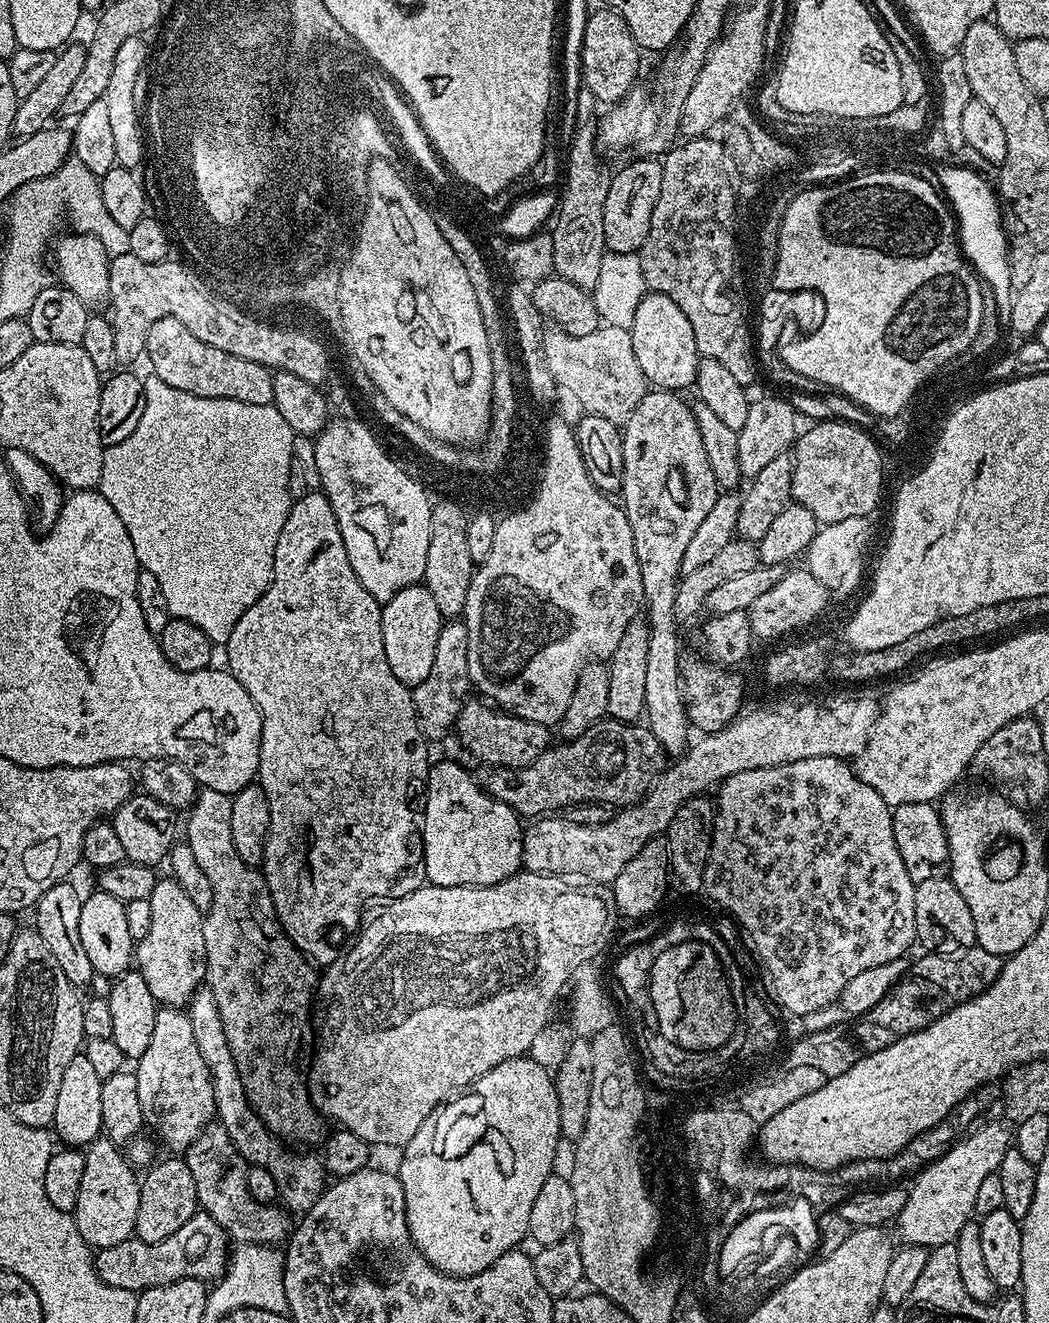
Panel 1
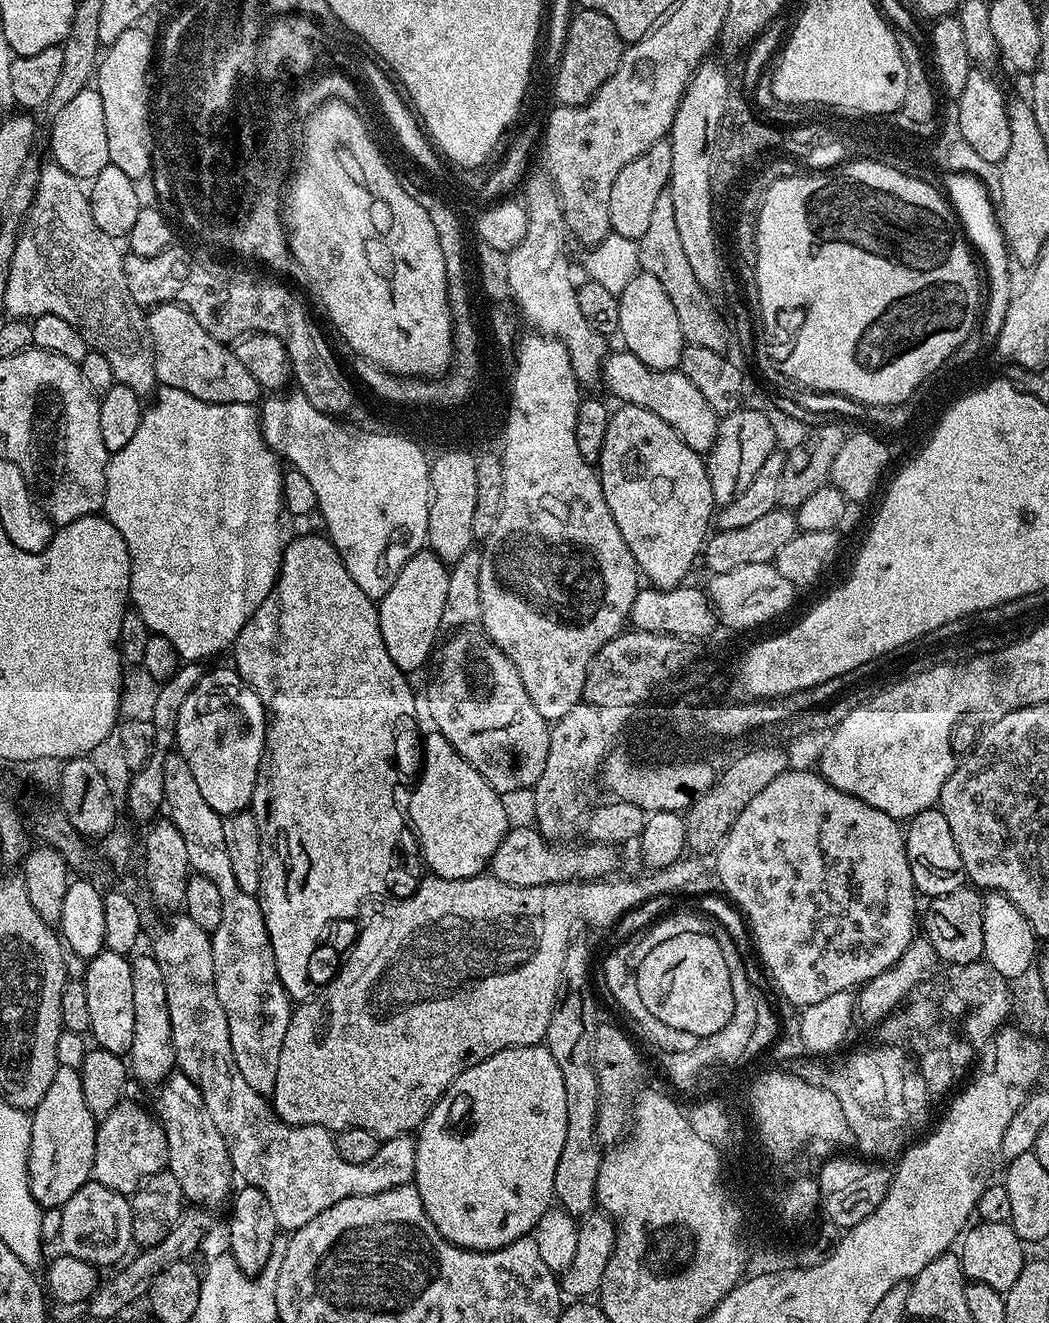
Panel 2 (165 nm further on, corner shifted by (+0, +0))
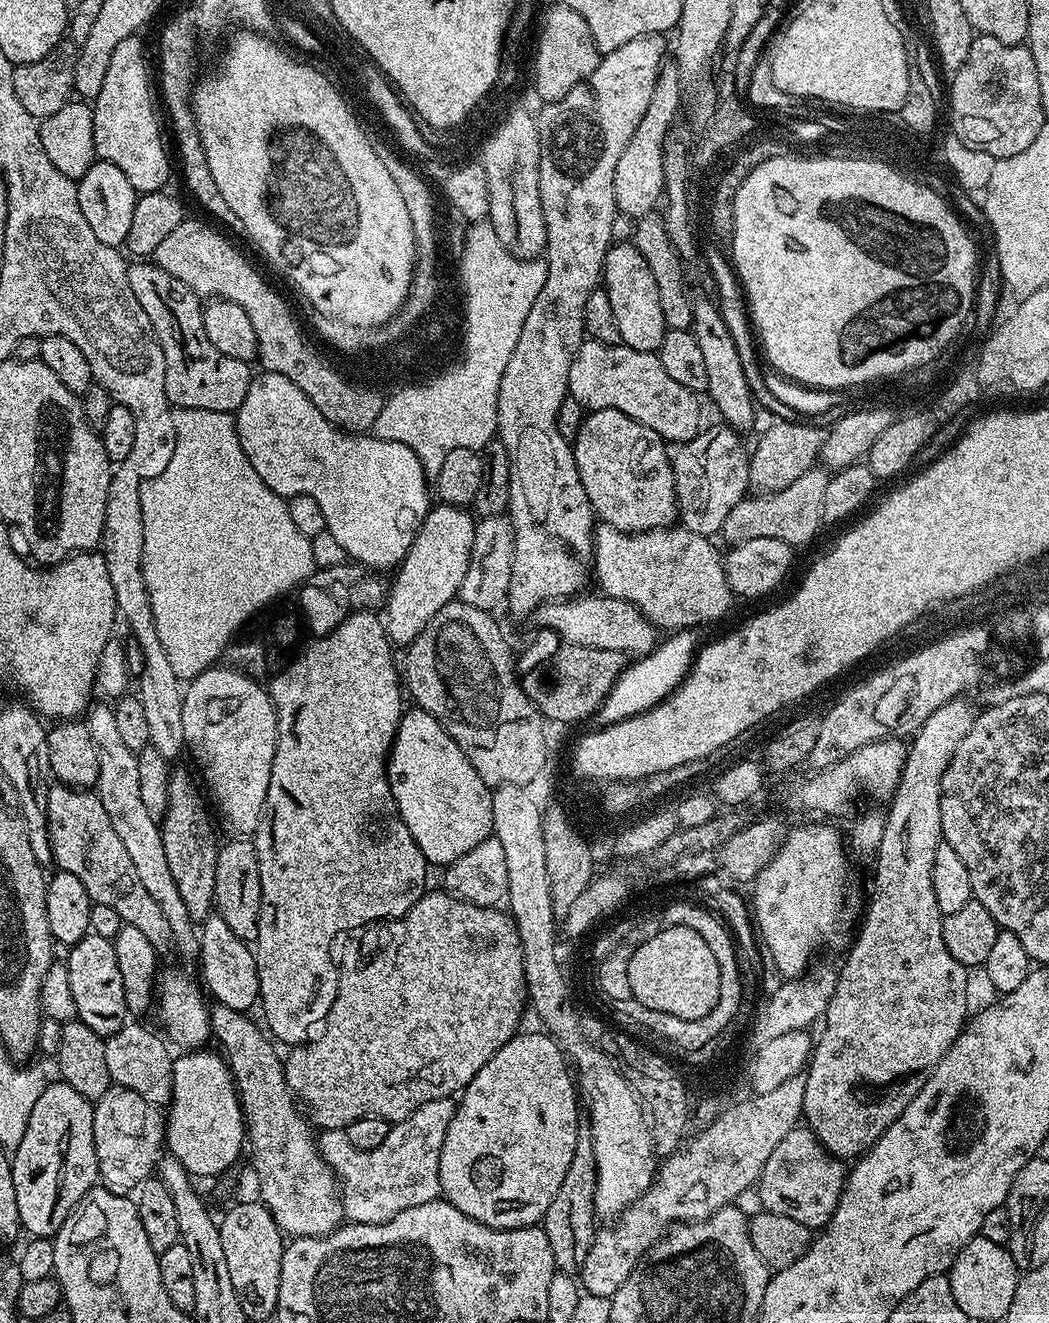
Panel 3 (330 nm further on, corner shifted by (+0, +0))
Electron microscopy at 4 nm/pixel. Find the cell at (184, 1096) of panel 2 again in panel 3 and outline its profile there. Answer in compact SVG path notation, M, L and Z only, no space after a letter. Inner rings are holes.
M129 1022L122 1026L122 1030L118 1030L113 1036L105 1039L104 1049L106 1050L106 1070L110 1070L113 1085L134 1090L142 1098L146 1098L146 1102L164 1106L172 1099L174 1056L173 1053L168 1053L169 1045L165 1037L160 1036L155 1036L150 1029L143 1028L140 1022Z

